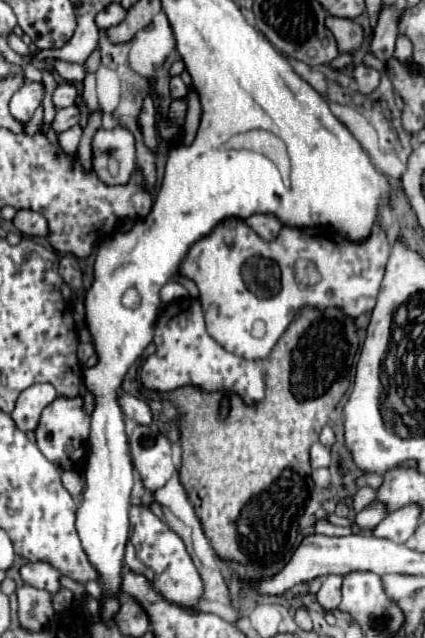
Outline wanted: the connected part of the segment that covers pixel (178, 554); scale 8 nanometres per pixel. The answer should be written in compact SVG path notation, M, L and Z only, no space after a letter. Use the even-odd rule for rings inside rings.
M131 506L129 518L131 518L131 532L129 532L129 542L125 546L125 564L133 572L145 574L167 600L179 606L193 608L203 594L203 582L197 568L193 566L191 556L185 550L183 540L169 526L165 526L149 508Z

